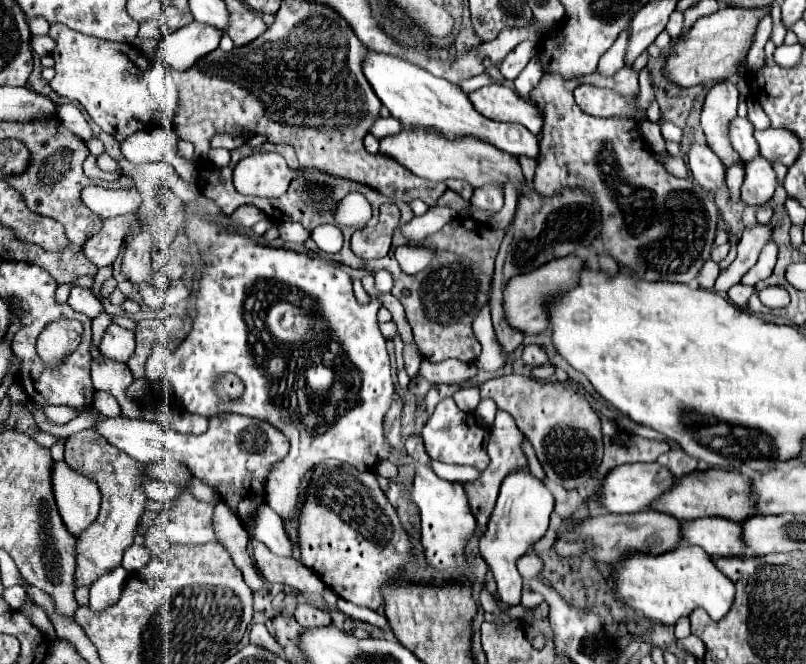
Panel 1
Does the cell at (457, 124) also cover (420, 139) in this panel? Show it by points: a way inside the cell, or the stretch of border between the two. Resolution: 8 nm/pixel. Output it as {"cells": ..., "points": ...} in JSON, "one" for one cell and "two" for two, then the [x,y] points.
{"cells":"two","points":[[403,130],[431,128],[450,140],[457,138],[480,139],[483,140],[483,143],[490,143],[493,147],[499,148],[499,151],[505,152]]}

